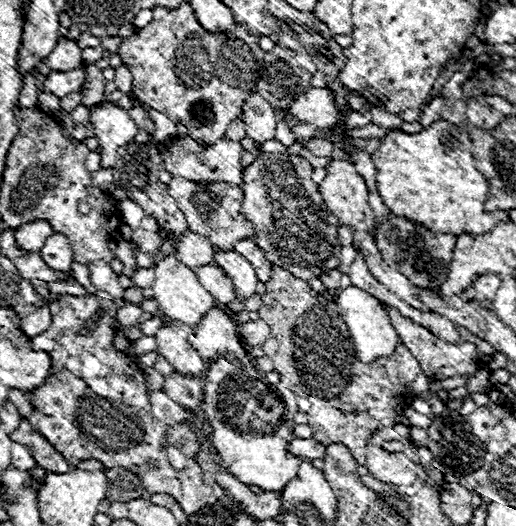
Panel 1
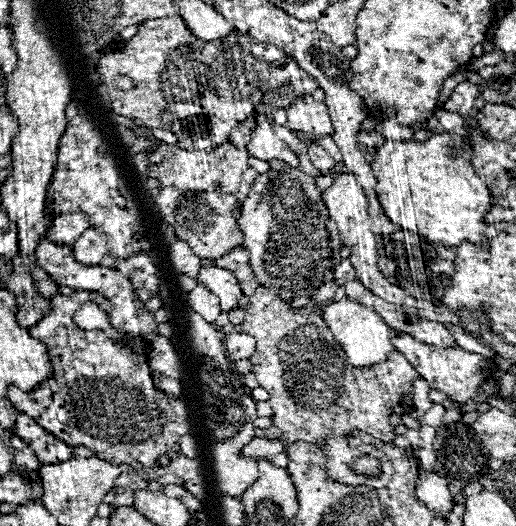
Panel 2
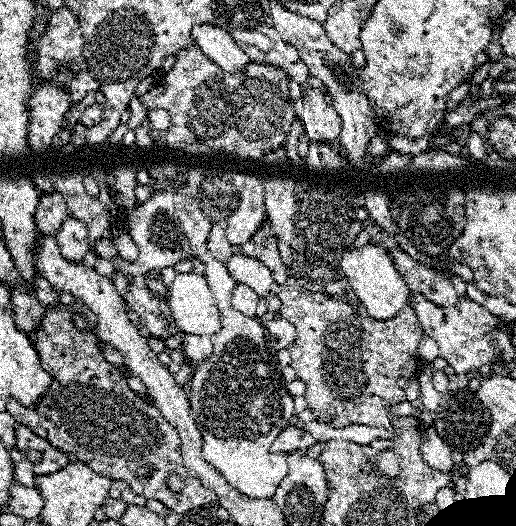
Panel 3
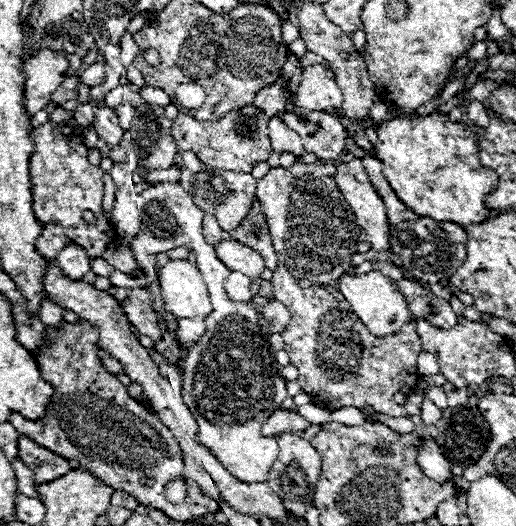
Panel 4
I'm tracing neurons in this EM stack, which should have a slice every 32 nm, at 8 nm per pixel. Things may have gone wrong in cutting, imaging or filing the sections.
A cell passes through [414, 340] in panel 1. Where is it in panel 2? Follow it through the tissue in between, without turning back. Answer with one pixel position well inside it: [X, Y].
[451, 371]

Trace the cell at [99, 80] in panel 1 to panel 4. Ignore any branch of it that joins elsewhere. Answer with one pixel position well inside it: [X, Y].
[106, 121]

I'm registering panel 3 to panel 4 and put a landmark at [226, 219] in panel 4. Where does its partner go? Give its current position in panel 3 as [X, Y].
[234, 229]

